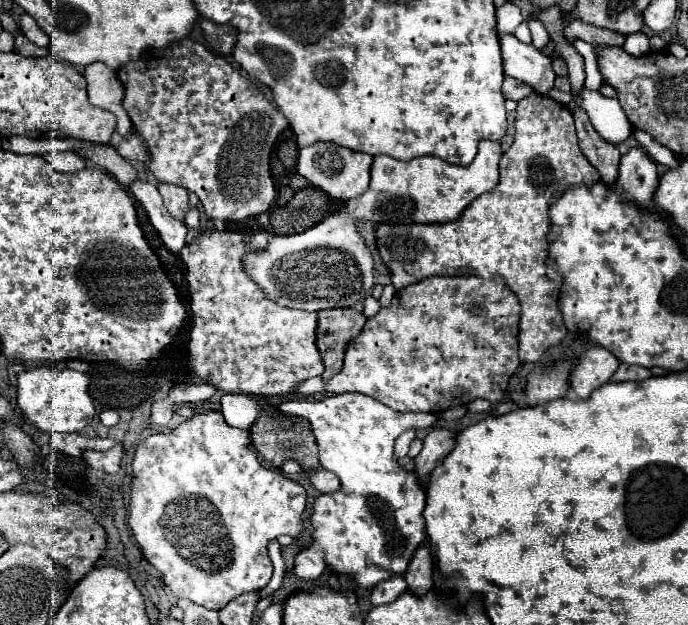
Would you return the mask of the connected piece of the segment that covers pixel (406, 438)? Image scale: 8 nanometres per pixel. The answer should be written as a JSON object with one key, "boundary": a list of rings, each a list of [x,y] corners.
{"boundary":[[[409,430],[409,432],[405,432],[397,438],[397,442],[395,442],[395,458],[397,460],[403,458],[409,452],[409,444],[411,444],[413,438],[415,438],[415,430]]]}

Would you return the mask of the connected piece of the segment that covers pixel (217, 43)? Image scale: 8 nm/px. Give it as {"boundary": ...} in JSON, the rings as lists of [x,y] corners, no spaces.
{"boundary":[[[201,20],[201,28],[205,32],[205,40],[207,44],[223,54],[223,56],[229,56],[231,50],[233,50],[233,44],[235,44],[235,30],[231,26],[217,26],[209,20]]]}

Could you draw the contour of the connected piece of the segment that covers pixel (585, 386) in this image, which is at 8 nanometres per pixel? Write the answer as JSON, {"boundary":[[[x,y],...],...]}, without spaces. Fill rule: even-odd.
{"boundary":[[[599,346],[589,348],[579,356],[573,372],[571,372],[571,388],[573,394],[581,400],[587,400],[593,390],[611,382],[615,370],[619,368],[619,360]]]}

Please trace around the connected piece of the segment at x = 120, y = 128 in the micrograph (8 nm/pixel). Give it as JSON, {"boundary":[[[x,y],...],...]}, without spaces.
{"boundary":[[[99,62],[85,68],[87,88],[89,88],[89,102],[97,104],[97,108],[109,110],[117,116],[117,132],[125,136],[131,128],[131,120],[127,112],[123,110],[123,84],[117,78],[117,72],[109,66],[103,66]]]}

